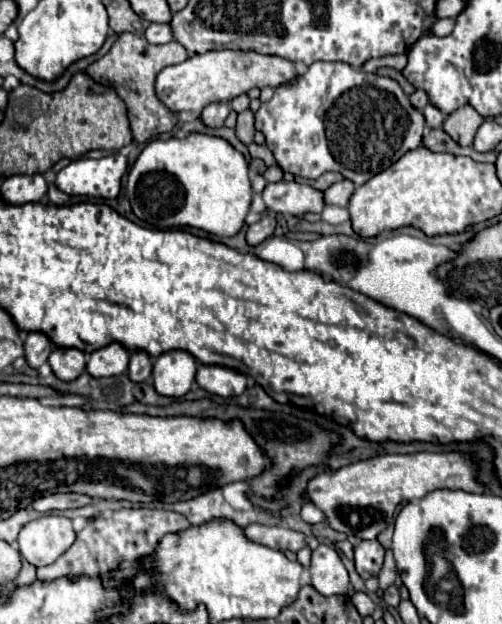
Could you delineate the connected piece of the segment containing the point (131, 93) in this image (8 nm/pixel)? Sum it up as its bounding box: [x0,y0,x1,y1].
[86,32,190,142]

